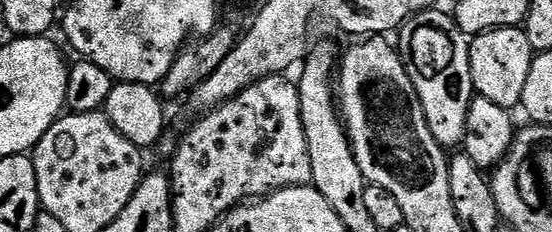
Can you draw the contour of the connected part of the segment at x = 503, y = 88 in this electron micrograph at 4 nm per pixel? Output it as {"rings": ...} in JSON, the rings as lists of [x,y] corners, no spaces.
{"rings":[[[506,26],[502,30],[489,30],[477,35],[470,43],[470,71],[475,95],[513,111],[524,96],[524,83],[528,80],[528,68],[532,68],[534,55],[525,29],[517,26]]]}

